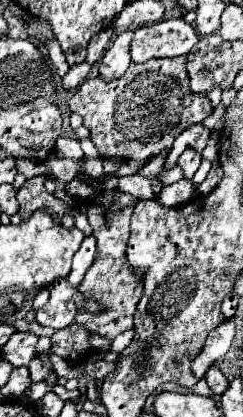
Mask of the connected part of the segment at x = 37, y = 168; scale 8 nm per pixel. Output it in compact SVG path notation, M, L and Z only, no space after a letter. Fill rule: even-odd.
M16 159L16 167L20 173L24 173L28 179L34 175L48 175L46 167L40 161L34 159Z

